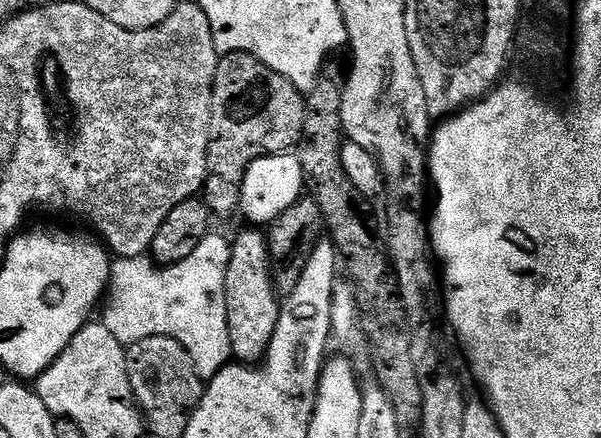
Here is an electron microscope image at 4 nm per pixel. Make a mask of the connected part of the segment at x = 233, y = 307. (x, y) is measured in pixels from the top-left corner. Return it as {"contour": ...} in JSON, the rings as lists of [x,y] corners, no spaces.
{"contour":[[[250,230],[243,232],[237,239],[234,238],[230,246],[232,255],[228,261],[227,277],[224,279],[224,302],[227,305],[227,327],[232,356],[241,363],[257,363],[264,358],[274,334],[275,325],[278,322],[278,311],[280,309],[279,299],[275,297],[271,283],[268,240],[260,230]]]}

